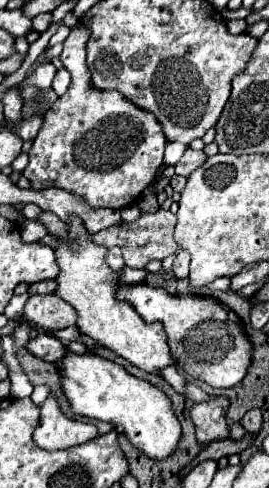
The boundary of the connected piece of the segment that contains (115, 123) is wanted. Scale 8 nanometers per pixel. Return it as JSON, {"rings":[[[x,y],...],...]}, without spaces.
{"rings":[[[76,24],[68,40],[64,42],[60,60],[64,68],[70,72],[72,82],[68,92],[48,108],[44,124],[28,152],[30,162],[22,174],[32,182],[34,190],[56,186],[88,198],[88,204],[92,204],[94,208],[106,206],[120,210],[128,204],[134,204],[136,198],[142,194],[142,190],[154,180],[154,174],[162,164],[164,146],[168,140],[162,132],[162,124],[156,120],[156,116],[152,116],[152,112],[146,112],[136,104],[130,104],[130,100],[124,98],[120,92],[94,88],[92,74],[86,66],[86,40],[88,40],[88,30],[82,28],[82,24]]]}

